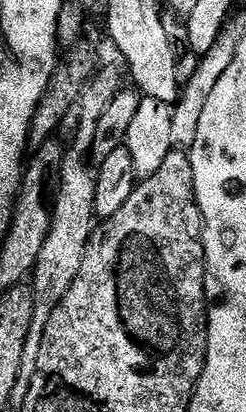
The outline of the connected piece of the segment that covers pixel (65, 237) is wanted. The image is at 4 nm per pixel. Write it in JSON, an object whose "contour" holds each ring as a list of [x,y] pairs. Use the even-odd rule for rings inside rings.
{"contour":[[[103,66],[94,72],[86,88],[82,90],[82,97],[78,101],[76,108],[76,119],[78,115],[78,128],[74,131],[74,140],[68,143],[66,147],[66,156],[62,159],[62,168],[58,174],[56,190],[52,195],[52,210],[50,212],[50,232],[48,239],[44,241],[44,249],[40,249],[40,259],[34,266],[32,276],[32,290],[34,292],[34,312],[32,313],[32,323],[28,329],[28,337],[24,345],[24,361],[20,361],[20,369],[23,373],[33,373],[36,369],[36,361],[40,357],[40,345],[44,341],[44,329],[52,317],[54,310],[60,305],[64,293],[72,289],[72,281],[76,281],[76,273],[80,273],[80,264],[84,262],[84,253],[90,240],[90,234],[96,226],[96,216],[94,213],[94,202],[96,201],[97,181],[95,179],[96,171],[92,166],[90,150],[96,137],[96,125],[100,125],[100,117],[104,109],[112,102],[112,97],[116,97],[118,91],[123,90],[122,75],[114,67]]]}

